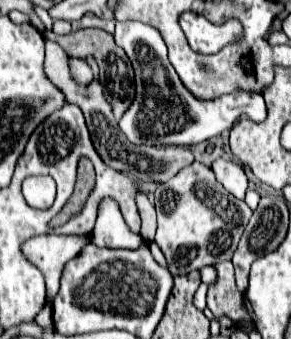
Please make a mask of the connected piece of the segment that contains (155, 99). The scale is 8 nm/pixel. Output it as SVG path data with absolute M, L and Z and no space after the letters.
M116 23L114 41L132 61L136 73L136 99L120 119L120 129L134 145L194 145L230 129L240 115L264 121L266 105L258 93L230 93L214 101L198 101L178 79L166 55L160 33L144 23Z

